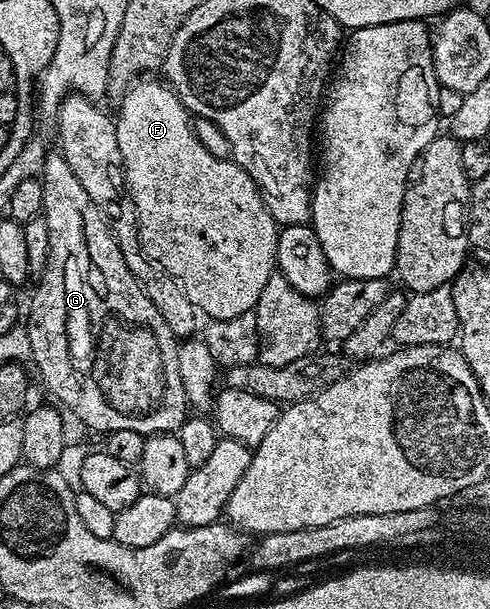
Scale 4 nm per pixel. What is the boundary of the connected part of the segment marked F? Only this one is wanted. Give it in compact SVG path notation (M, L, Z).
M145 76L134 81L120 95L120 98L122 97L121 107L118 108L117 114L115 113L121 163L125 169L125 183L137 213L137 235L141 241L141 250L155 265L160 266L162 270L166 270L177 281L183 288L183 292L187 292L187 300L191 300L191 304L196 306L206 319L231 320L235 316L243 316L256 311L259 292L263 292L267 280L277 270L278 224L271 216L269 209L265 207L265 201L261 199L261 191L253 183L248 172L229 158L211 156L211 152L207 152L207 148L203 148L203 144L199 144L199 136L195 136L193 131L193 118L189 111L185 109L185 105L179 100L177 93L164 81L158 80L156 82L153 78L156 77Z

